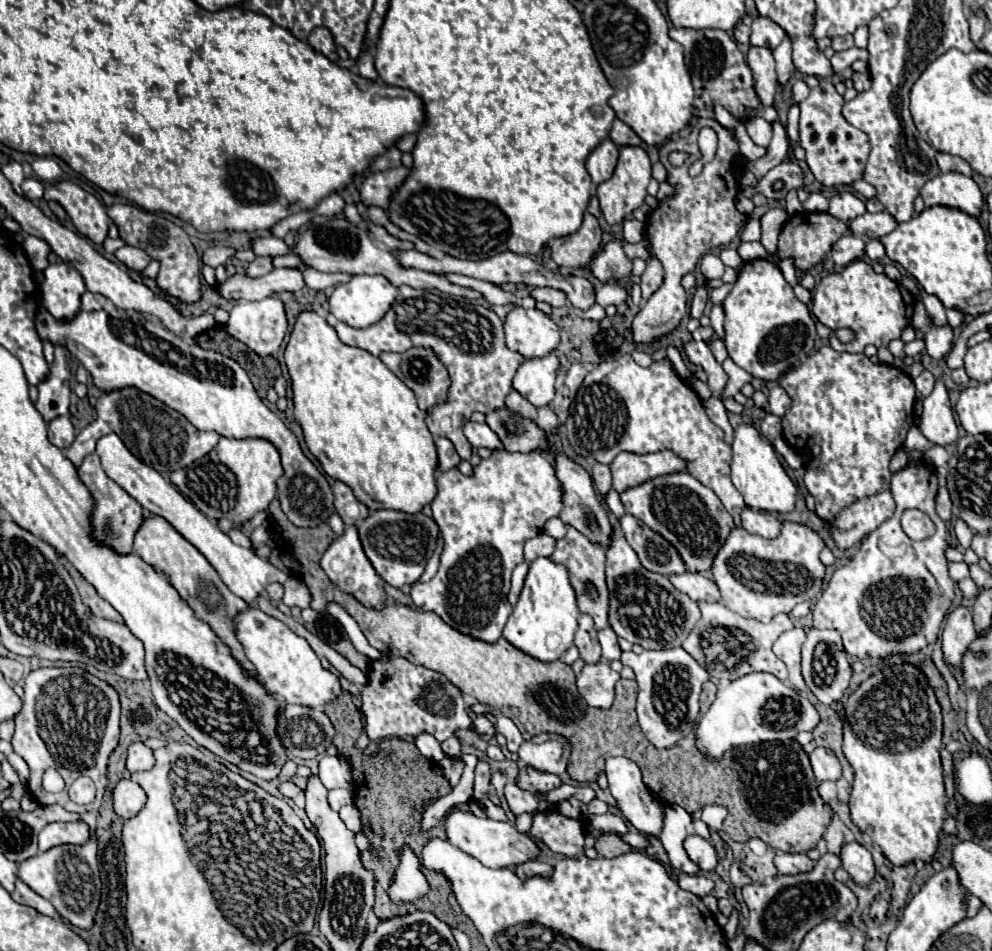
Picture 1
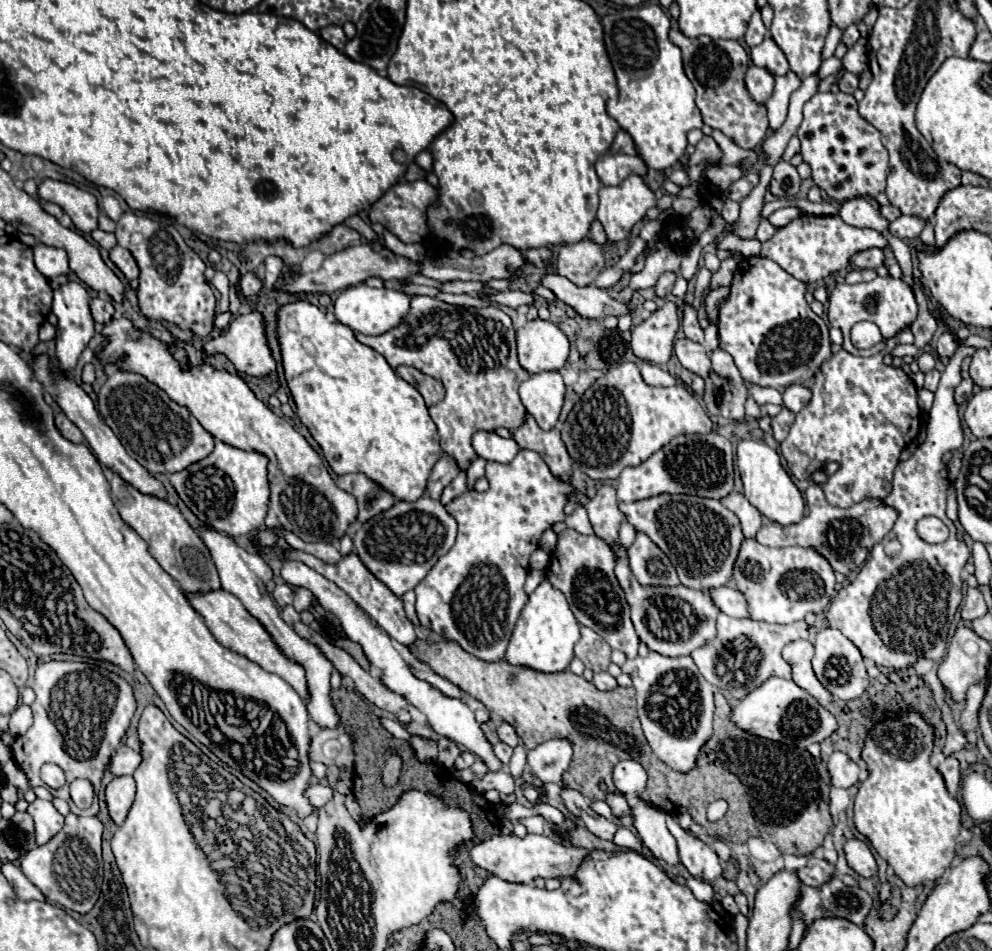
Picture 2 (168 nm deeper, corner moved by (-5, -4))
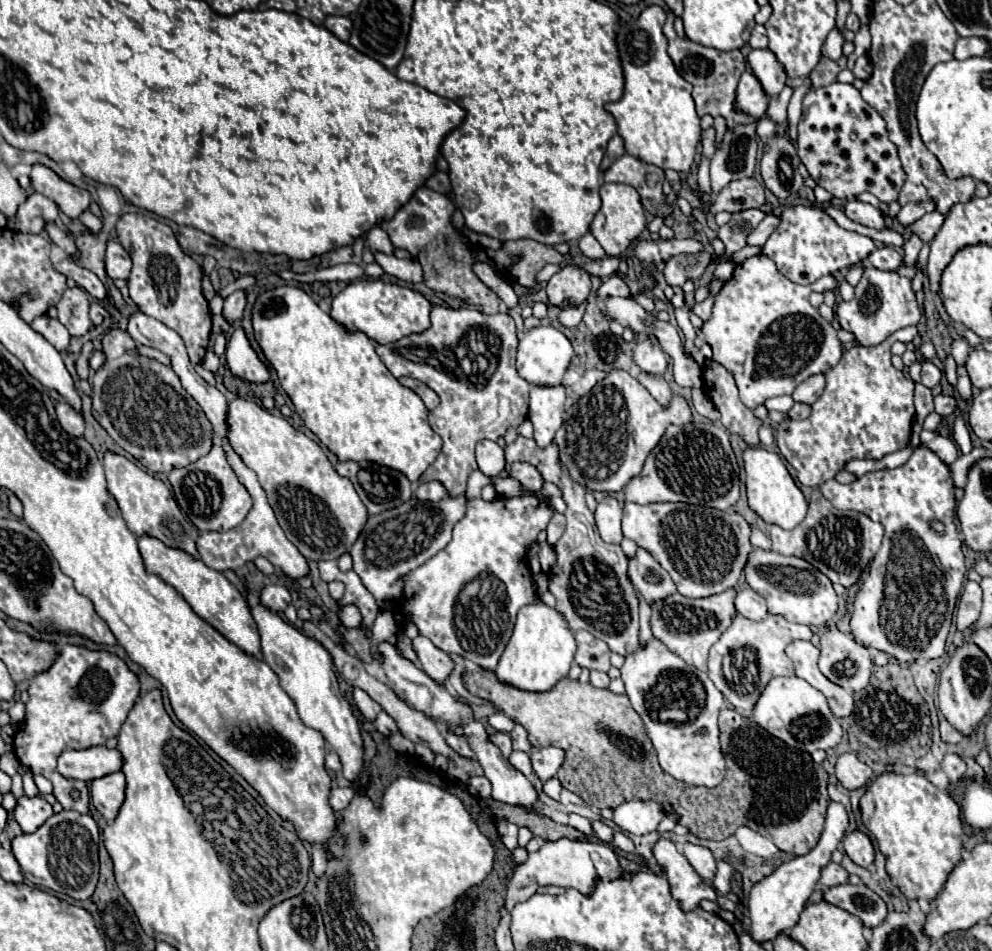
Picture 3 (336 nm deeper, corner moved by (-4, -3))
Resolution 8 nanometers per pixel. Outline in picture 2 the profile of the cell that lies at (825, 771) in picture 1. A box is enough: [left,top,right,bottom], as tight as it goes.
[828,752,860,788]

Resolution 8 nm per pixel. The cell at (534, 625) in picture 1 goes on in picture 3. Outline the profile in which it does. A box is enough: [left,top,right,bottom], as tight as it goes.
[495,601,575,691]

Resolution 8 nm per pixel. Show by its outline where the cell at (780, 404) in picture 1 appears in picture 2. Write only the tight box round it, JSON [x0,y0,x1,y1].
[784,384,812,412]

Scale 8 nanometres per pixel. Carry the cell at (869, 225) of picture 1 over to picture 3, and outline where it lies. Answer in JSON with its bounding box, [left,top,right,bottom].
[905,211,943,243]

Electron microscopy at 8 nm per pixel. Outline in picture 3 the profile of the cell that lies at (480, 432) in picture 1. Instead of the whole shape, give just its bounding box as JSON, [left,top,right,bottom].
[477,439,505,477]

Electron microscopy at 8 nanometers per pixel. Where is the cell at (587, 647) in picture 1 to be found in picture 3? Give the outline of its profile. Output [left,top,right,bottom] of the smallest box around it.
[575,631,609,671]

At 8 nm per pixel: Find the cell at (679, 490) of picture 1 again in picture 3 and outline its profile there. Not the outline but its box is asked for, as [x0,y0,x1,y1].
[623,503,751,597]

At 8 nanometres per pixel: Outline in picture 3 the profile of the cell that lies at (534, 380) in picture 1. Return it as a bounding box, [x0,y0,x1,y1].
[529,387,565,447]

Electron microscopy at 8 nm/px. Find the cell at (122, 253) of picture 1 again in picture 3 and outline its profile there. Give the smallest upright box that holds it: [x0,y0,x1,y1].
[105,241,131,279]

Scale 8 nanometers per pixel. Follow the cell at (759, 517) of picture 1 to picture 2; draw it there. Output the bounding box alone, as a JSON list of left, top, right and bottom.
[756,482,896,576]

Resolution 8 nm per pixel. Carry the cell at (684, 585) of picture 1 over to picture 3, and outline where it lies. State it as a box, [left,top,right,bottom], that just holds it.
[735,587,767,619]

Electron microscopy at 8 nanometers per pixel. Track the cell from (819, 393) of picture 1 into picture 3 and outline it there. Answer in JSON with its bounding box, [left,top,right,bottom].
[777,327,917,487]

